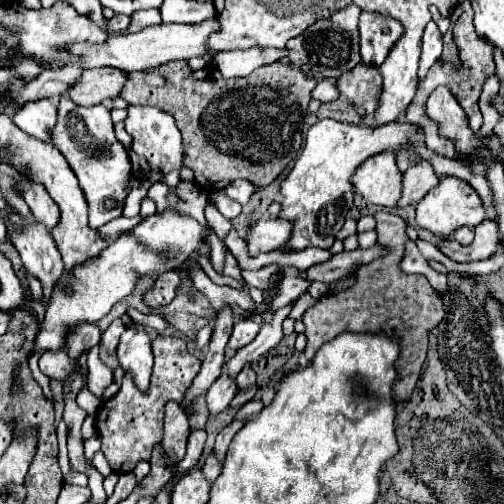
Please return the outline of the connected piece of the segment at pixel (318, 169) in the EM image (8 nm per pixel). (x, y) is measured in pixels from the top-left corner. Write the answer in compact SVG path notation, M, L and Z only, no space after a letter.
M320 120L308 130L306 146L298 156L292 172L282 182L282 212L280 218L294 222L294 232L288 250L302 250L306 246L330 248L336 232L342 228L346 214L352 208L354 184L350 178L366 158L384 150L404 150L416 140L422 128L410 122L388 122L382 126L346 124L338 120Z

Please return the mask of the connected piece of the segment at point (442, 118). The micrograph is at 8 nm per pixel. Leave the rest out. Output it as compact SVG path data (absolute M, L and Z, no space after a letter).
M438 86L430 98L428 98L428 104L426 104L426 114L428 118L438 124L438 134L446 140L454 140L454 146L456 146L456 160L462 160L470 166L470 170L474 174L482 174L486 176L488 168L494 166L494 164L502 164L502 142L496 134L490 134L490 136L482 136L482 134L474 134L470 124L468 124L468 116L464 112L464 108L458 104L458 100L454 98L454 94L446 88L446 86Z

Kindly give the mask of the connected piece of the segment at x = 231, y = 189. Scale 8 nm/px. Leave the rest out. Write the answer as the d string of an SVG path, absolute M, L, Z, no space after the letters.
M245 179L235 180L224 188L224 191L228 197L240 202L242 205L245 205L255 192L254 185Z

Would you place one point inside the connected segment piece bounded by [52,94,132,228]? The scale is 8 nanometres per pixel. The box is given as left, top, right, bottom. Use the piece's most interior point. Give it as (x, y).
(85, 136)

